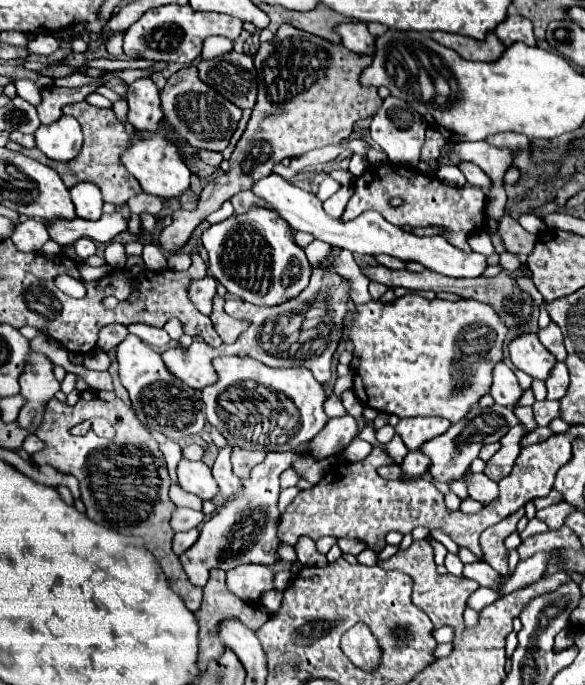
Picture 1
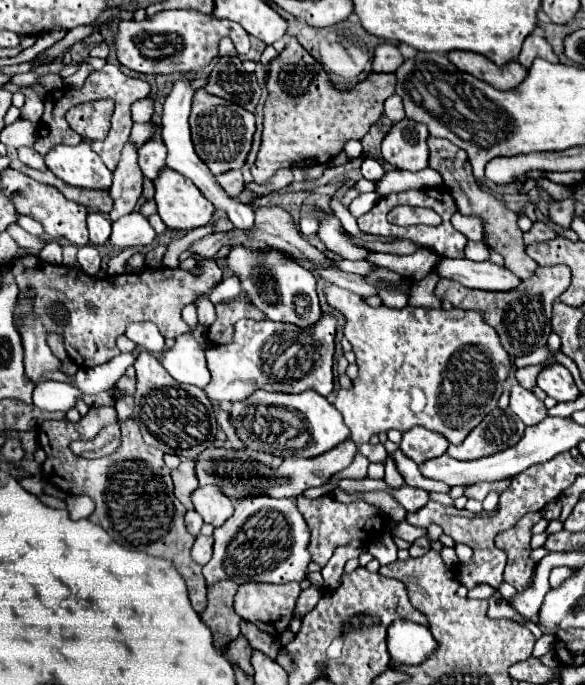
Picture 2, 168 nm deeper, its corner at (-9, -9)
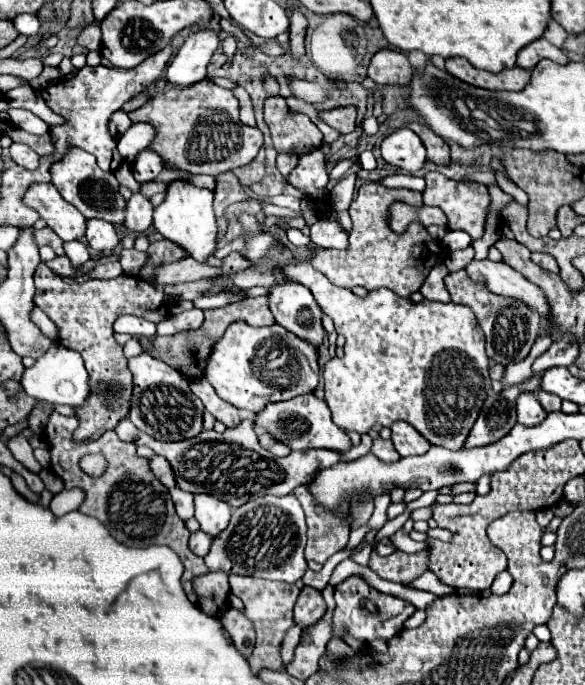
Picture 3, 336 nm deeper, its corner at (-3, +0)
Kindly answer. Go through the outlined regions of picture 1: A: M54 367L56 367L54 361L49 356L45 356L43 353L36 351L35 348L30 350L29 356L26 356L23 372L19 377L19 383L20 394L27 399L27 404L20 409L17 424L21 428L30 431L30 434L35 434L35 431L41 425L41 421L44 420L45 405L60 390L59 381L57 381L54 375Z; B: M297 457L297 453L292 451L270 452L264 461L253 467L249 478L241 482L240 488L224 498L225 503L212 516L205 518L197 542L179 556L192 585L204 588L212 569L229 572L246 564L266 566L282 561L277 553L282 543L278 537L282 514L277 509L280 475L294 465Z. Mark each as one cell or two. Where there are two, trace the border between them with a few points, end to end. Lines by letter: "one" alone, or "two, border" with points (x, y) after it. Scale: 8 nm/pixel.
A: one
B: one

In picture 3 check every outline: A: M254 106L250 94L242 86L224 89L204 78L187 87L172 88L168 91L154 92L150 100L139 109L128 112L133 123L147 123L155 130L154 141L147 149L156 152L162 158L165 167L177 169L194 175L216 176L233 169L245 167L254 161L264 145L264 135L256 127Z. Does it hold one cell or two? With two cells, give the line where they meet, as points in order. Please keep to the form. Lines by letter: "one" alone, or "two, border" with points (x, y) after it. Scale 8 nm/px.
A: two, border (231, 90), (238, 102), (238, 117), (243, 123), (255, 126)

